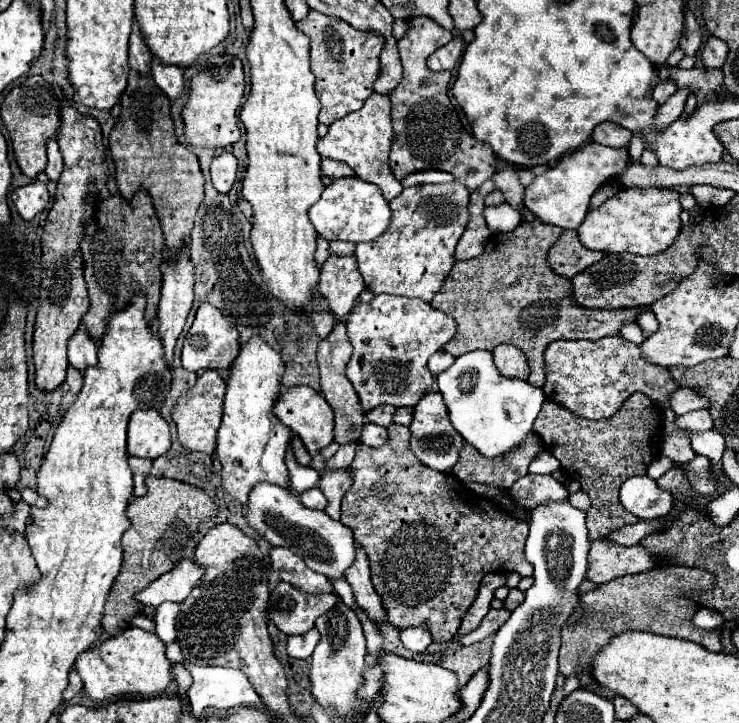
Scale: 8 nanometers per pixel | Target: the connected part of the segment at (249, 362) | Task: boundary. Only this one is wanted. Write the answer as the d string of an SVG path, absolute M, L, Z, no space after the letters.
M259 335L241 345L239 355L229 367L223 423L217 435L217 457L223 465L221 481L225 493L239 501L243 507L245 499L249 499L249 491L257 483L273 483L293 491L289 487L285 467L285 453L293 433L273 413L273 407L281 395L283 373L285 363L281 355L273 351L269 343L265 343Z

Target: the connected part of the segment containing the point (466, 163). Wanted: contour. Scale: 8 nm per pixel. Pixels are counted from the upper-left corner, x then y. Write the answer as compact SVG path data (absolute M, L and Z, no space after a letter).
M425 15L411 21L407 35L397 43L403 63L403 79L389 93L391 99L391 119L393 119L393 147L391 147L391 171L397 179L407 173L421 169L441 169L453 173L469 193L473 193L483 181L491 179L497 173L497 157L489 145L479 143L471 133L467 133L447 97L451 73L441 71L433 73L427 69L427 57L437 51L441 45L449 43L453 33L443 29L435 19Z

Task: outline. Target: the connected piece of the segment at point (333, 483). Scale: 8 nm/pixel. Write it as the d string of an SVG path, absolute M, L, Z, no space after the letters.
M349 467L345 471L323 471L321 481L319 481L319 489L327 497L325 513L329 513L333 519L339 519L341 499L345 495L345 491L351 487L351 483L353 483L353 479L349 475Z

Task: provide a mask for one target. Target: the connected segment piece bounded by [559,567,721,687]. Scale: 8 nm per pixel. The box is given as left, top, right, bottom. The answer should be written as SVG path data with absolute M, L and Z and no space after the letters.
M661 567L651 569L639 575L619 577L601 585L599 589L581 595L579 609L571 615L563 629L561 637L561 651L559 651L559 671L569 677L575 673L577 665L583 667L581 671L581 687L591 687L593 679L589 675L589 663L603 649L609 639L621 631L649 631L667 637L679 637L693 643L703 645L709 651L721 651L721 635L717 631L703 631L691 625L693 613L699 609L691 603L685 595L693 589L705 589L713 585L713 577L703 569L689 569L689 567Z

